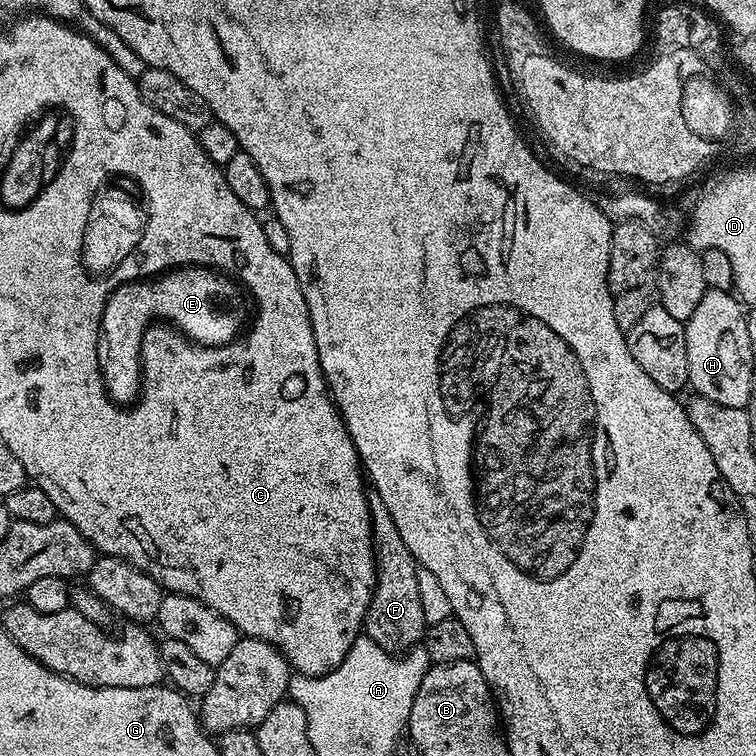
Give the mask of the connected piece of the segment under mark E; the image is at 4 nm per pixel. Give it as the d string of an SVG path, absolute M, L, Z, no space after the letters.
M181 266L152 279L115 285L100 314L96 351L104 389L109 396L119 397L120 372L141 367L140 347L154 322L175 328L194 344L219 346L233 343L245 331L249 320L250 300L245 289L231 275L207 266Z

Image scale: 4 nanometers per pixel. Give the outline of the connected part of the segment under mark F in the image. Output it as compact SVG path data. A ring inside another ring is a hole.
M375 490L368 492L368 513L376 549L376 584L364 615L363 631L371 640L378 642L382 650L403 654L417 647L426 631L419 594L420 568L414 554L410 554L410 546L402 542L402 534L398 534L398 526L394 526L394 518L390 518L390 510L386 510L386 502L378 498Z

